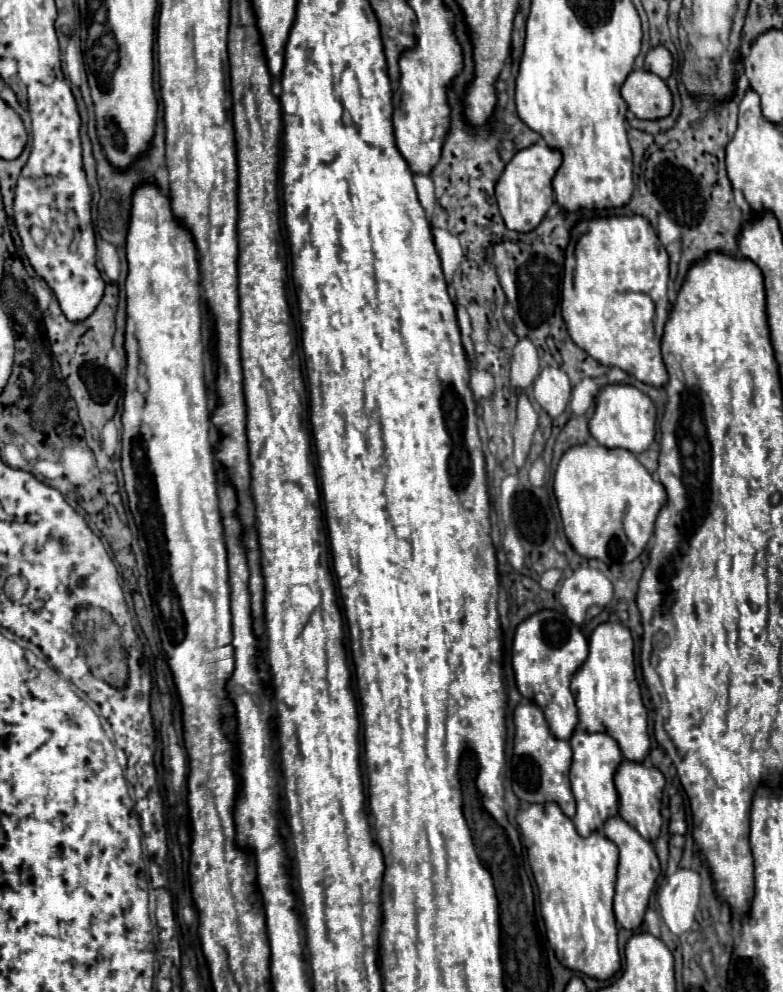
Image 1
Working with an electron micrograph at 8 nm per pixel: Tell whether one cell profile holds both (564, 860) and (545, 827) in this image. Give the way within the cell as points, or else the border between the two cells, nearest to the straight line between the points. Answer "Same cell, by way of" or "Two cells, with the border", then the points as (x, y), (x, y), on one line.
Same cell, by way of (558, 843)

